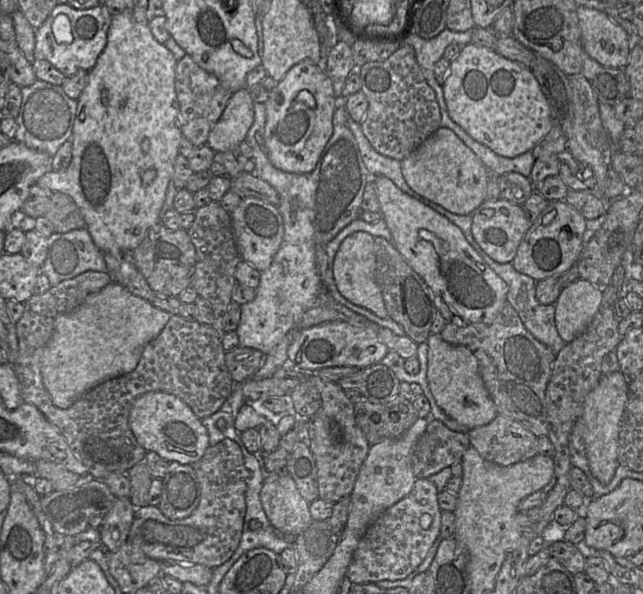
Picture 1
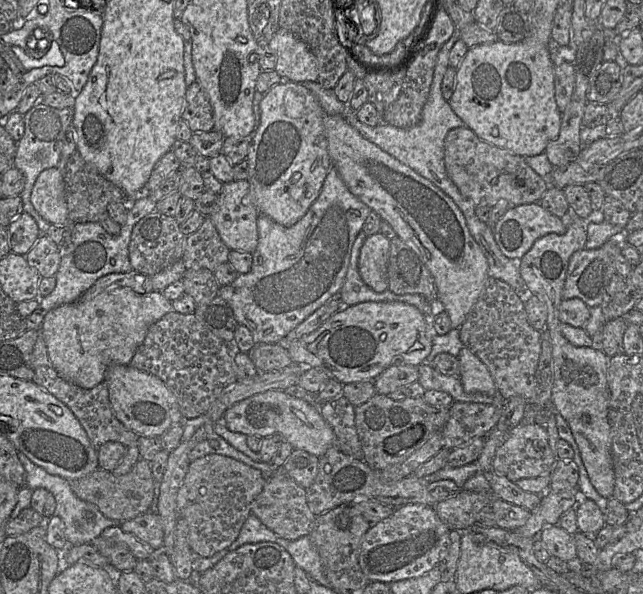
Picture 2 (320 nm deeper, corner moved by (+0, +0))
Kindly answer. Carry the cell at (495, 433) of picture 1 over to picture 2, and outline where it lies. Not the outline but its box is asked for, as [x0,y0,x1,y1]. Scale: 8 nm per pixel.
[492,424,557,482]

